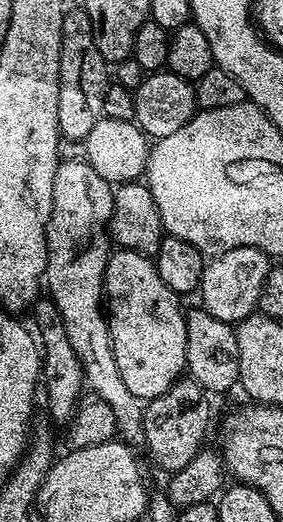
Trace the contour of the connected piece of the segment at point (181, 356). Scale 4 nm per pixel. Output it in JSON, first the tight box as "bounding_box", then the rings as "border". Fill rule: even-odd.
{"bounding_box":[104,250,186,401],"border":[[[115,250],[107,261],[104,299],[116,369],[120,371],[121,380],[129,392],[141,401],[160,397],[160,393],[168,393],[171,385],[183,378],[186,371],[186,315],[178,304],[181,303],[179,296],[168,289],[164,281],[160,281],[160,273],[154,267],[153,258],[135,251]]]}

